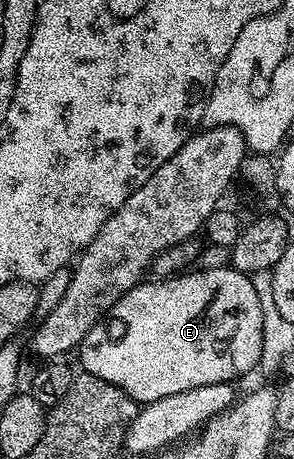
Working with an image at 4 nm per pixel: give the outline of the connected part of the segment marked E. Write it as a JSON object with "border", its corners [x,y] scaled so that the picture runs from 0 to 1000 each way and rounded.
{"border":[[[782,580],[769,584],[697,584],[687,588],[636,588],[565,606],[514,606],[480,614],[452,632],[439,632],[391,664],[289,728],[282,747],[262,760],[269,784],[282,791],[279,808],[299,819],[327,819],[439,858],[476,882],[520,876],[534,867],[575,867],[575,858],[616,858],[616,850],[660,850],[670,841],[724,841],[724,832],[786,837],[810,819],[837,810],[871,808],[888,780],[895,752],[895,667],[898,656],[881,654],[881,636],[850,599],[813,593]]]}

